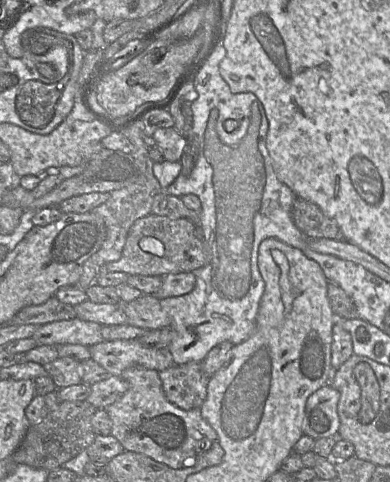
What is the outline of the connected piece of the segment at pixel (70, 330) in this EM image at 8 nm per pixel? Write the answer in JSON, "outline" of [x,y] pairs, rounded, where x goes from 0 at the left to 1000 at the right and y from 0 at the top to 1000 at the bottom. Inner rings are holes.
{"outline":[[[200,660],[121,670],[97,678],[82,701],[100,716],[205,714],[231,720],[262,712],[262,674]]]}

